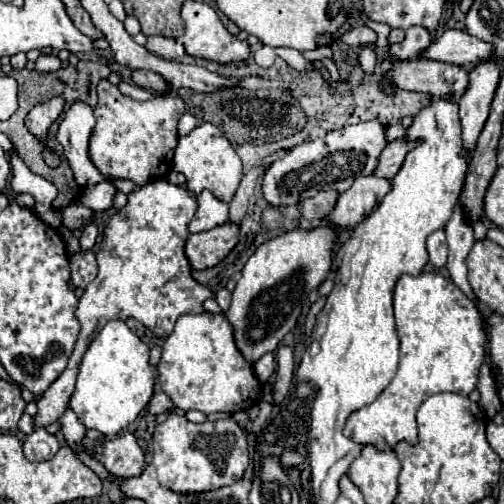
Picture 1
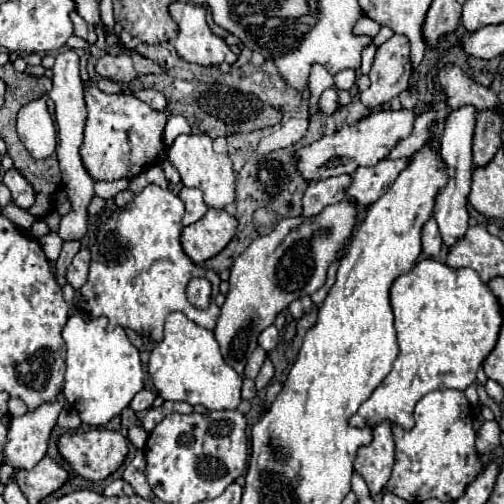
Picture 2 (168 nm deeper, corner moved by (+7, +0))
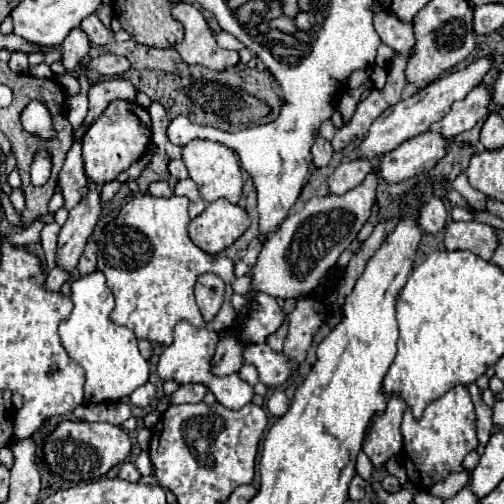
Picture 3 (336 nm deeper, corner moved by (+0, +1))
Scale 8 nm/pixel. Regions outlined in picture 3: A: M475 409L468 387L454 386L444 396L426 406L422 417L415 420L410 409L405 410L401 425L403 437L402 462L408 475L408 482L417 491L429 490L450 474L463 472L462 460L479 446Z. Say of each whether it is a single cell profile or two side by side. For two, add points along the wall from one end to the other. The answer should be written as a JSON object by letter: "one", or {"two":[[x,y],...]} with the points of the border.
{"A":"one"}

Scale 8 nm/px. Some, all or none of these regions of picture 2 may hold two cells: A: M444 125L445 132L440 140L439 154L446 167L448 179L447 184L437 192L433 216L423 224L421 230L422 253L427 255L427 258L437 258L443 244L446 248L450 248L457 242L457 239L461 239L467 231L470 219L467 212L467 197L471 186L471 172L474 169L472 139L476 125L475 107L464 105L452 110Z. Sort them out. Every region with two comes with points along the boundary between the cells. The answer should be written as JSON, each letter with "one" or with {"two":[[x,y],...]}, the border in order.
{"A":{"two":[[433,216],[438,230],[443,243]]}}

